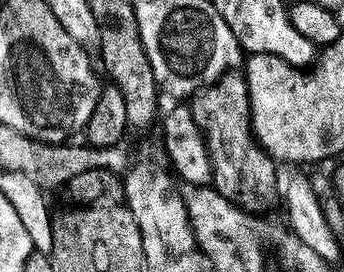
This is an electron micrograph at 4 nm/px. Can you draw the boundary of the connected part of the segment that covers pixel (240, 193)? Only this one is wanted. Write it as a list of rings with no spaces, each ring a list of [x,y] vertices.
[[[237,69],[222,74],[216,82],[192,95],[189,108],[193,121],[203,132],[207,154],[212,163],[212,188],[240,209],[255,215],[260,215],[277,203],[277,163],[260,148],[251,130],[251,104],[244,74]]]

